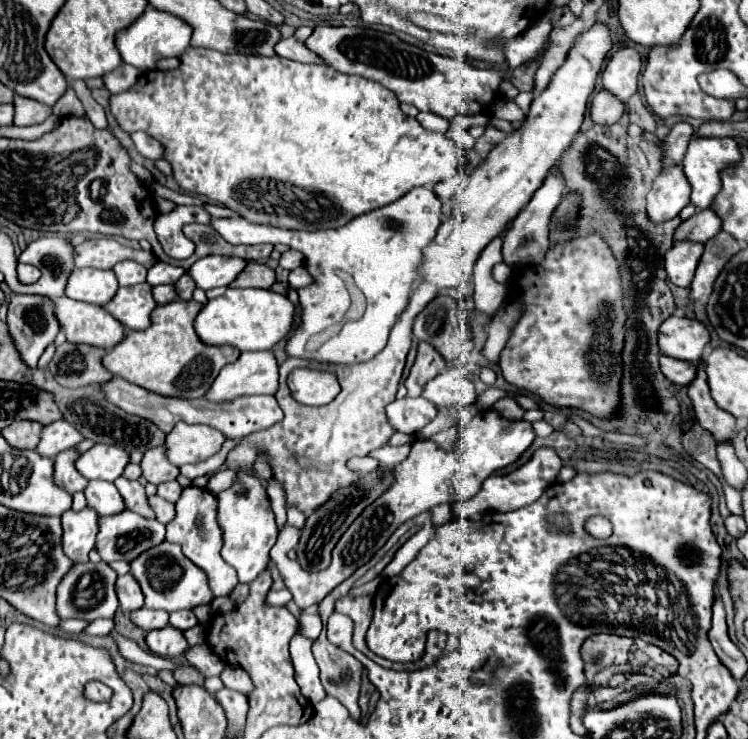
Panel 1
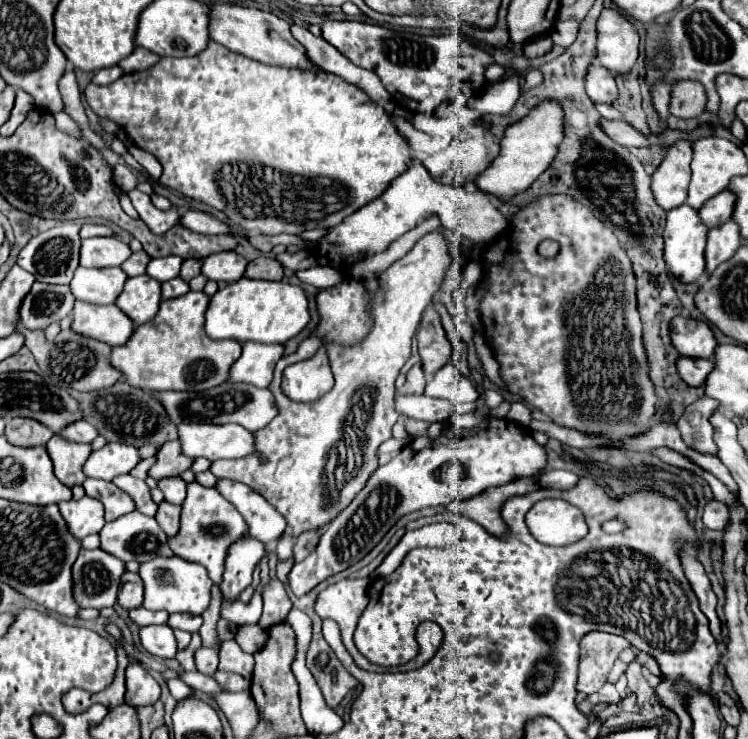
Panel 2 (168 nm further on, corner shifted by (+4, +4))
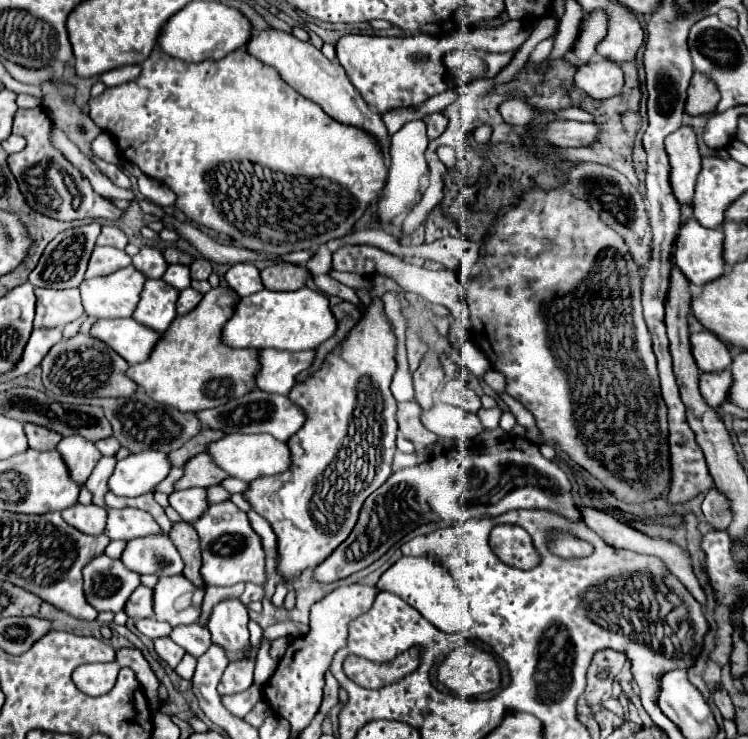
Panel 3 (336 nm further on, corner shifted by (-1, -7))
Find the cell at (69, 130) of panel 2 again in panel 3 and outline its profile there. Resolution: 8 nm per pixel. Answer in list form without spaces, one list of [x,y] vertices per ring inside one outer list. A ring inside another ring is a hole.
[[[101,132],[97,136],[97,140],[93,140],[93,156],[105,160],[105,162],[113,162],[113,164],[119,164],[121,162],[121,156],[119,156],[119,150],[117,146],[111,142],[111,138]]]

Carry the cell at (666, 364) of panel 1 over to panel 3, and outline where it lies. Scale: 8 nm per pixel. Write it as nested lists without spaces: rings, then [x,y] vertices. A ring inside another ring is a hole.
[[[703,372],[701,374],[701,396],[711,408],[719,408],[727,400],[727,390],[731,386],[731,372]]]

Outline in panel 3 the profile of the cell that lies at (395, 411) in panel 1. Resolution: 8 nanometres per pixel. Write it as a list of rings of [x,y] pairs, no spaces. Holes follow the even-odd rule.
[[[437,404],[431,410],[425,410],[421,414],[421,422],[427,430],[437,434],[439,438],[453,440],[471,440],[483,430],[477,414],[465,412],[449,404]]]

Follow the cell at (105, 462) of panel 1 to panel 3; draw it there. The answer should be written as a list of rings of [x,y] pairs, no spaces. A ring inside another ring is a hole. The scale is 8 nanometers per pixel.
[[[139,452],[119,460],[109,476],[109,490],[117,496],[141,496],[159,484],[171,464],[163,452]]]

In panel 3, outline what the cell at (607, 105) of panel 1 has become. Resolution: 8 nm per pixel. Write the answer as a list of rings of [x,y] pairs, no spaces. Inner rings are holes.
[[[593,60],[577,70],[575,86],[595,100],[607,100],[621,92],[623,72],[611,60]]]

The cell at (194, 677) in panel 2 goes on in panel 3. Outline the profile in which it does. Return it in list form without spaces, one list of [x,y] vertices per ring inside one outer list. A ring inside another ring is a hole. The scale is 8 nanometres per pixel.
[[[253,684],[253,686],[247,688],[245,692],[221,696],[221,700],[223,700],[223,706],[225,706],[229,712],[233,712],[235,716],[243,718],[243,716],[261,700],[261,686],[259,686],[259,684]]]

